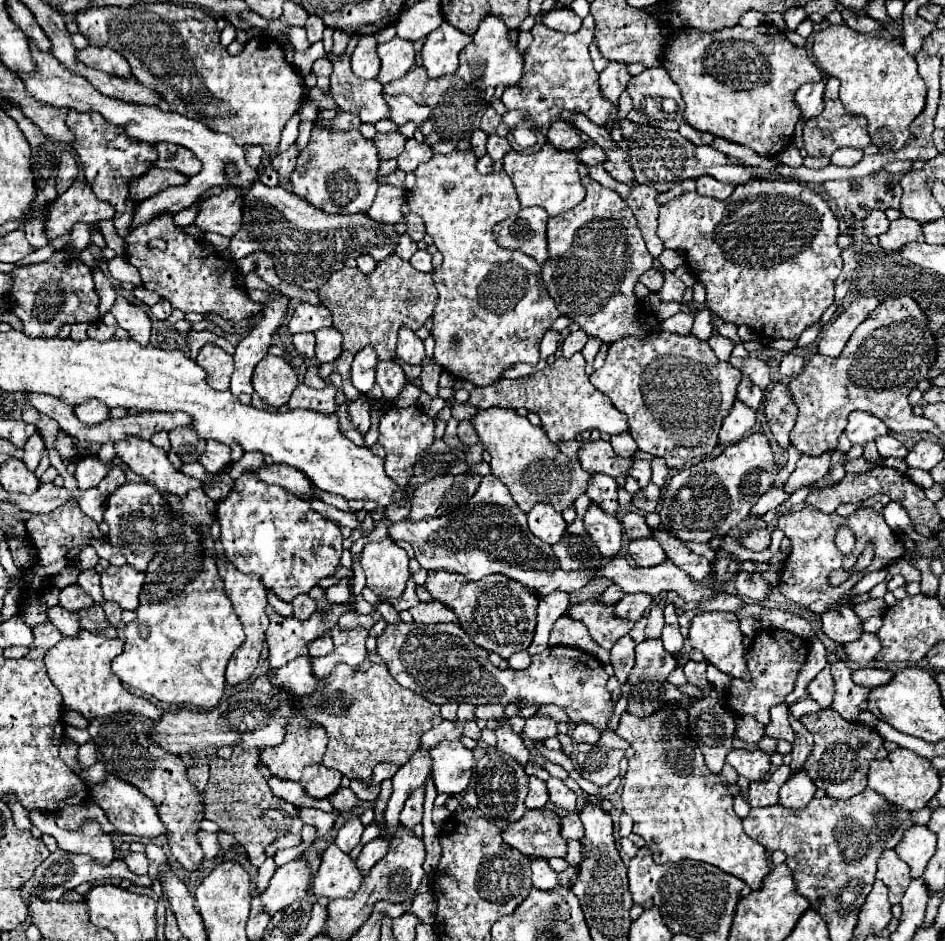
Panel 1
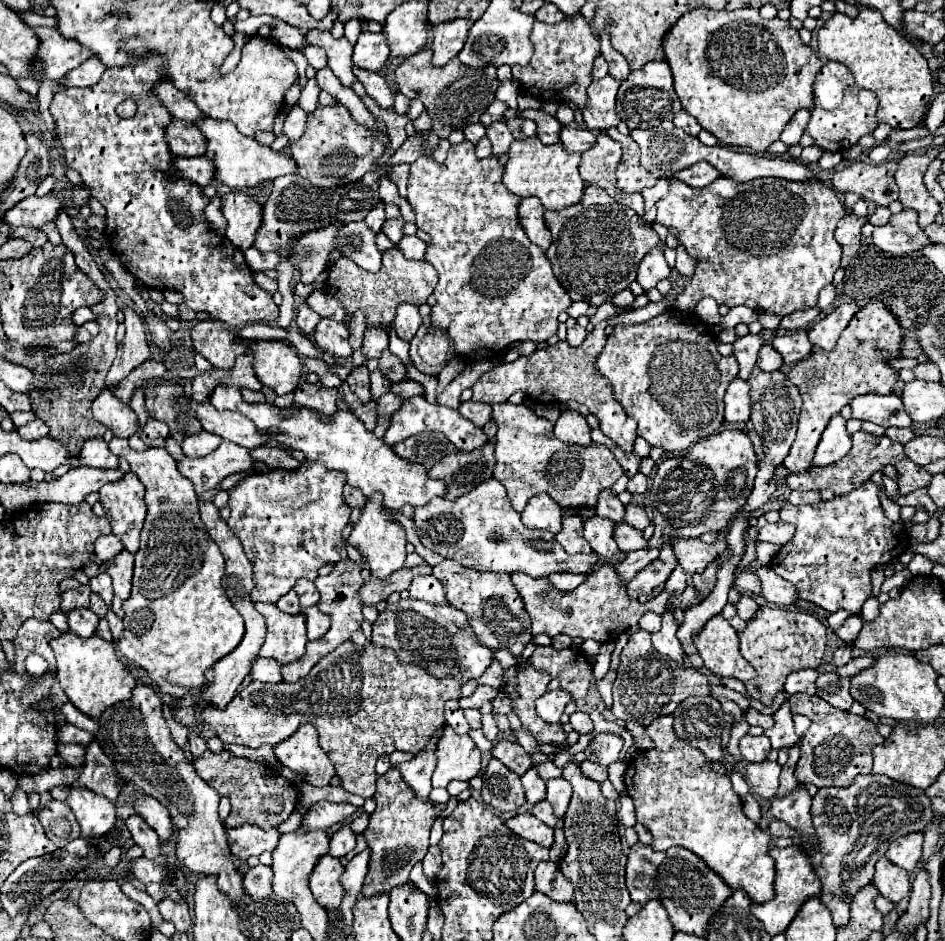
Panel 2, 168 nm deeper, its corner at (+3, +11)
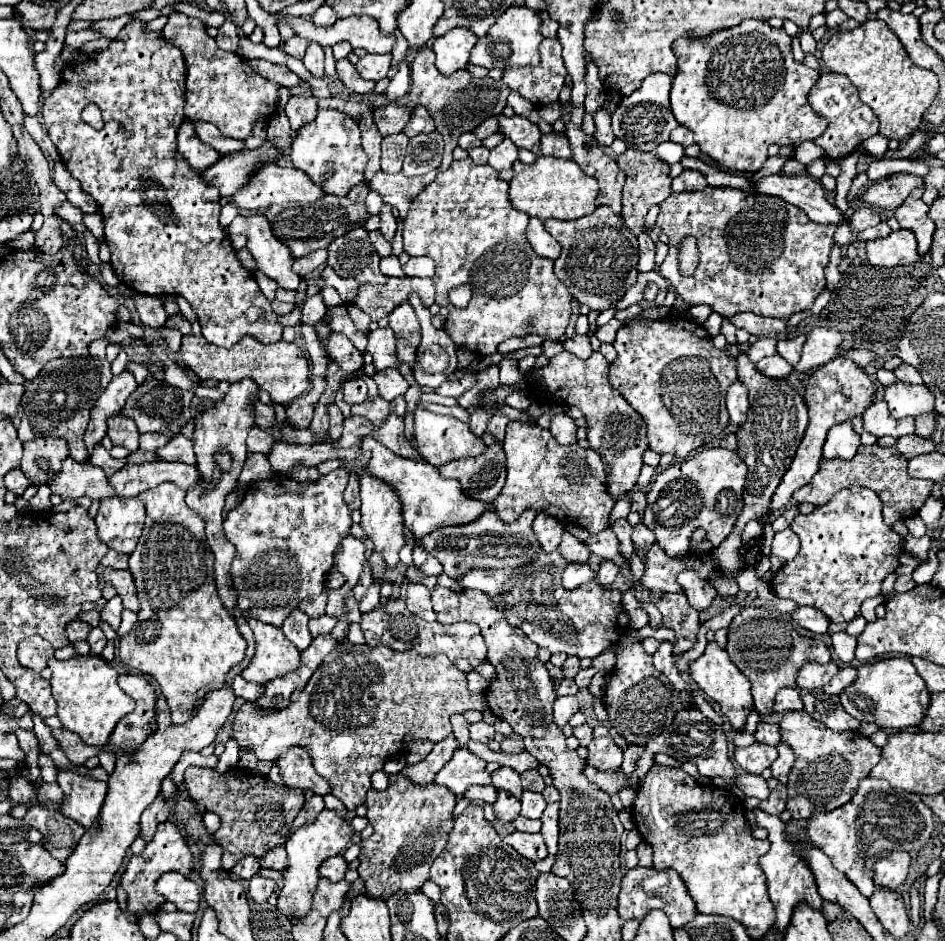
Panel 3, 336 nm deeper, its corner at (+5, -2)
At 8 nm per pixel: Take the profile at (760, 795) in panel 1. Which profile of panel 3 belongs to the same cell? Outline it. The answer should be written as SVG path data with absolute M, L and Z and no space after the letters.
M740 775L738 779L738 787L746 797L758 797L758 799L768 799L770 789L768 783L762 775Z

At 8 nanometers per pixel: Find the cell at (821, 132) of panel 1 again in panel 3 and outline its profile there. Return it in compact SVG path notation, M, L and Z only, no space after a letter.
M824 71L820 75L818 83L812 87L808 101L810 101L812 109L828 121L826 131L820 137L816 137L814 143L820 145L824 149L826 157L832 161L850 155L860 143L864 143L868 137L878 133L878 117L874 115L874 111L868 105L864 105L858 99L856 87L844 75Z

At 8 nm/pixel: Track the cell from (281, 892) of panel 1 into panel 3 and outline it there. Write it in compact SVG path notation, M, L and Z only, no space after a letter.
M324 809L318 819L312 823L312 825L306 825L306 827L300 827L284 845L286 853L288 853L288 867L282 871L282 877L284 877L284 887L282 887L282 893L278 895L278 903L276 903L276 909L286 915L288 919L292 921L298 921L302 919L308 911L310 911L310 905L312 905L312 895L314 895L314 889L320 881L320 865L324 859L328 857L334 857L338 855L342 849L348 847L348 841L350 837L354 835L352 827L350 827L350 819L356 817L354 811L350 811L346 817L338 817L334 811L330 809Z

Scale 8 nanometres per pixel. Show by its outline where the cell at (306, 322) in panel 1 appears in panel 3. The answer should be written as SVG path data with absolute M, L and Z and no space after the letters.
M346 305L328 307L328 309L326 309L326 315L324 315L324 321L326 321L326 325L328 325L332 331L346 335L360 351L366 349L368 339L366 339L366 335L362 335L362 333L356 331L356 327L354 327L354 323L352 323L352 319L350 319L350 315L348 315L348 311L346 311Z

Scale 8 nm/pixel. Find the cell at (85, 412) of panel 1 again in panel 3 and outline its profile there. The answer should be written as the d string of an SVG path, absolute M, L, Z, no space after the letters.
M120 413L110 417L108 421L108 437L114 445L126 447L128 451L136 451L138 449L138 427L134 425L134 421L130 421L130 417L122 417Z

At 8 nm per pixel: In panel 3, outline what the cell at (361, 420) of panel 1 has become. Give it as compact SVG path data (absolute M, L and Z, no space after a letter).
M350 379L344 383L344 401L354 405L354 403L364 403L368 399L368 387L364 379Z

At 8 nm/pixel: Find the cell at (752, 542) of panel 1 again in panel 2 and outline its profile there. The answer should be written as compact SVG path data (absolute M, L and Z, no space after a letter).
M786 522L766 524L758 534L758 538L762 542L772 542L778 546L784 546L792 536L794 536L794 528L792 528L792 524L786 524Z

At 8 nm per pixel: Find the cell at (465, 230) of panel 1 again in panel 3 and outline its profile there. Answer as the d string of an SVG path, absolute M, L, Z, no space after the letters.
M470 157L462 161L452 161L446 171L440 171L438 177L426 185L418 197L414 197L410 211L404 219L404 251L408 255L424 255L434 259L436 291L450 291L458 285L472 287L472 299L466 309L448 307L444 321L444 331L456 343L456 347L466 347L478 357L488 357L498 351L498 345L510 337L540 335L550 341L558 341L572 315L572 297L562 281L552 273L552 259L538 257L530 243L526 241L528 215L516 211L508 201L508 183L498 177L498 171L490 165L476 165Z

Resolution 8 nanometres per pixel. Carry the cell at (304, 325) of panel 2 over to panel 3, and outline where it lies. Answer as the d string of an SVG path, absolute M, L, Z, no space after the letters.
M316 293L316 295L312 295L312 297L306 299L306 303L302 307L302 319L300 319L300 323L314 327L316 323L322 321L324 313L326 313L326 305L322 303L320 293Z

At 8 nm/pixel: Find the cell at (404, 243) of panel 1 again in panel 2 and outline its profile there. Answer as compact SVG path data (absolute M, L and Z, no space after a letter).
M398 216L398 218L392 218L392 220L386 220L386 224L384 224L384 228L382 228L382 232L392 240L392 242L400 242L400 238L402 238L402 226L404 226L404 220L402 220L402 216Z

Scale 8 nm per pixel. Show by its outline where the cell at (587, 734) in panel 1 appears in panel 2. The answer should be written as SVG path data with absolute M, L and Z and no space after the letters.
M574 712L574 714L570 716L570 724L572 724L572 728L574 728L578 734L590 734L592 728L594 728L590 716L584 714L584 712Z

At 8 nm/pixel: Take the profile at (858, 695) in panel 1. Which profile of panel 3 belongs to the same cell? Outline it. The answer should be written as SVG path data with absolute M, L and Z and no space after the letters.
M808 691L804 697L804 709L818 721L822 721L832 731L856 731L860 727L860 721L850 717L842 705L838 695L828 695L818 691Z

